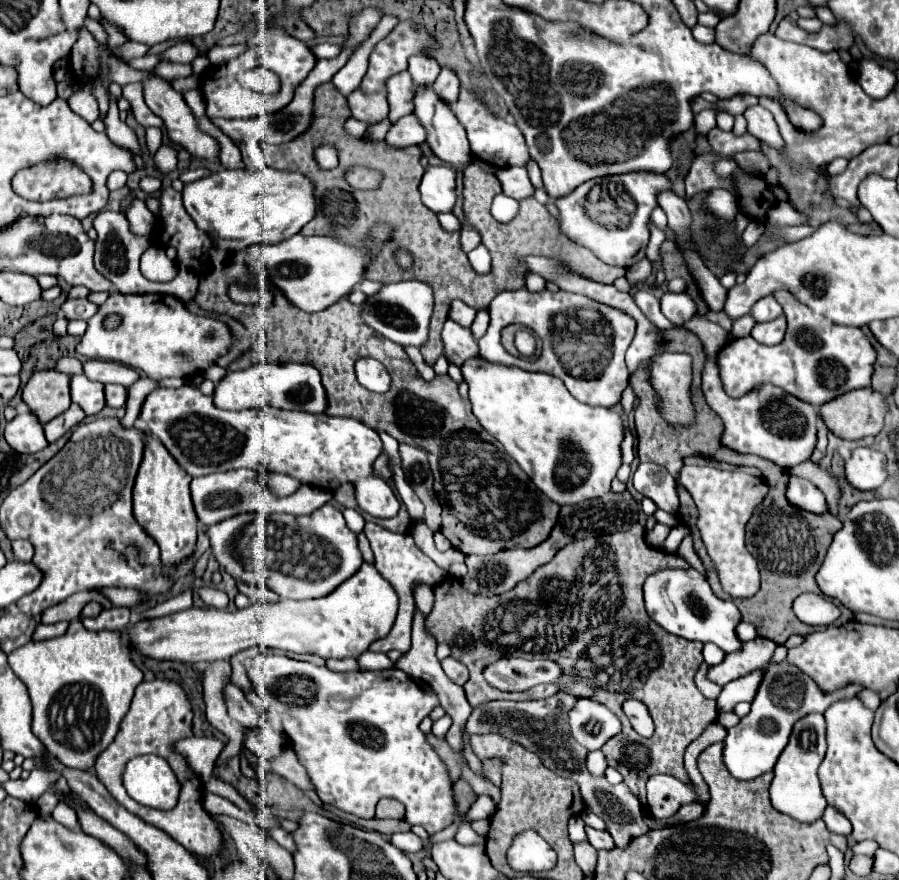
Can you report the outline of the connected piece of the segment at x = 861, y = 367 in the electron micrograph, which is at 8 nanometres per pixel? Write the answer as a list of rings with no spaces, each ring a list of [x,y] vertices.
[[[778,292],[778,302],[782,304],[786,320],[788,320],[786,336],[778,346],[762,346],[754,338],[734,338],[718,352],[716,362],[718,362],[720,378],[722,378],[722,384],[724,384],[724,390],[728,396],[740,398],[758,386],[776,384],[778,388],[784,388],[788,394],[792,394],[812,406],[822,406],[828,400],[844,394],[844,392],[870,386],[876,350],[872,348],[870,340],[864,336],[864,332],[860,328],[832,324],[828,318],[824,318],[824,316],[812,312],[808,306],[800,304],[790,292]]]

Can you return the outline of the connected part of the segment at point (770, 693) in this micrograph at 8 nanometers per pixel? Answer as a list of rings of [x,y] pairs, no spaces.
[[[788,662],[770,664],[764,672],[762,684],[756,692],[756,698],[752,702],[752,710],[748,716],[744,716],[738,726],[728,730],[728,736],[724,738],[724,766],[728,772],[738,780],[754,780],[762,776],[764,772],[770,772],[782,754],[782,750],[788,744],[792,726],[812,714],[812,712],[826,712],[836,700],[852,698],[860,692],[858,686],[848,686],[842,690],[836,690],[832,694],[824,694],[818,690],[818,686],[796,666],[790,666]]]

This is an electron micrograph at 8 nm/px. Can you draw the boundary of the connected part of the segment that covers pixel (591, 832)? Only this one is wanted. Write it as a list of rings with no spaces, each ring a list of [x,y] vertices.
[[[586,826],[586,836],[588,836],[588,842],[596,850],[610,850],[610,848],[614,848],[614,840],[612,840],[610,832],[606,832],[606,830],[594,830],[594,828]]]

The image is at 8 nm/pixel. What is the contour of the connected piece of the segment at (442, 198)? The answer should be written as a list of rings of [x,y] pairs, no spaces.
[[[428,166],[420,182],[424,206],[428,206],[432,212],[452,212],[456,202],[454,188],[456,174],[450,166]]]

